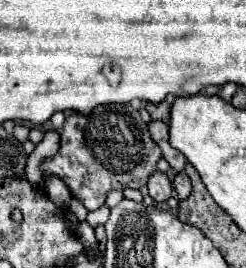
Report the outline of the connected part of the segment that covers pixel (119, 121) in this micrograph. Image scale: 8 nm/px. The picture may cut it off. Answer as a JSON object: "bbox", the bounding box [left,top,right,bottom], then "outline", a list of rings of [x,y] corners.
{"bbox":[40,104,162,210],"outline":[[[130,104],[100,106],[88,116],[72,112],[66,118],[60,149],[56,156],[40,164],[44,176],[60,178],[74,198],[78,198],[86,210],[98,210],[104,206],[110,190],[142,188],[148,176],[156,170],[156,162],[162,152],[148,134],[148,124],[140,118],[138,110]]]}

